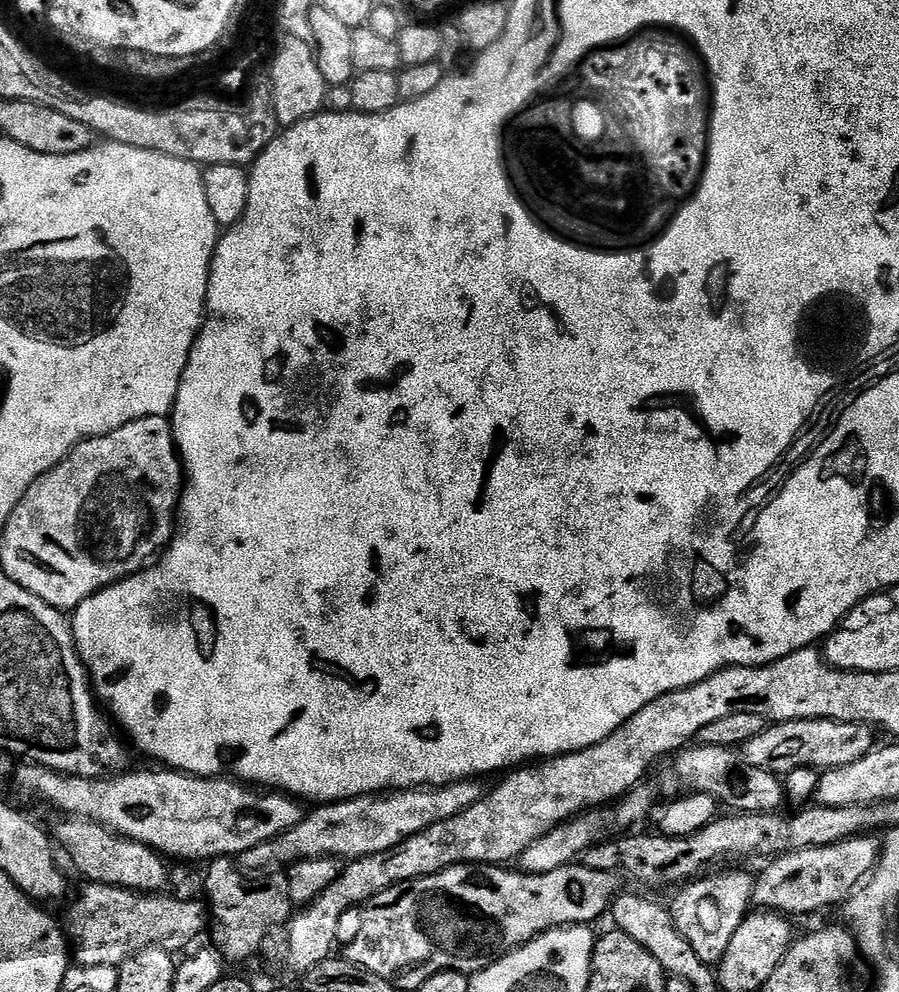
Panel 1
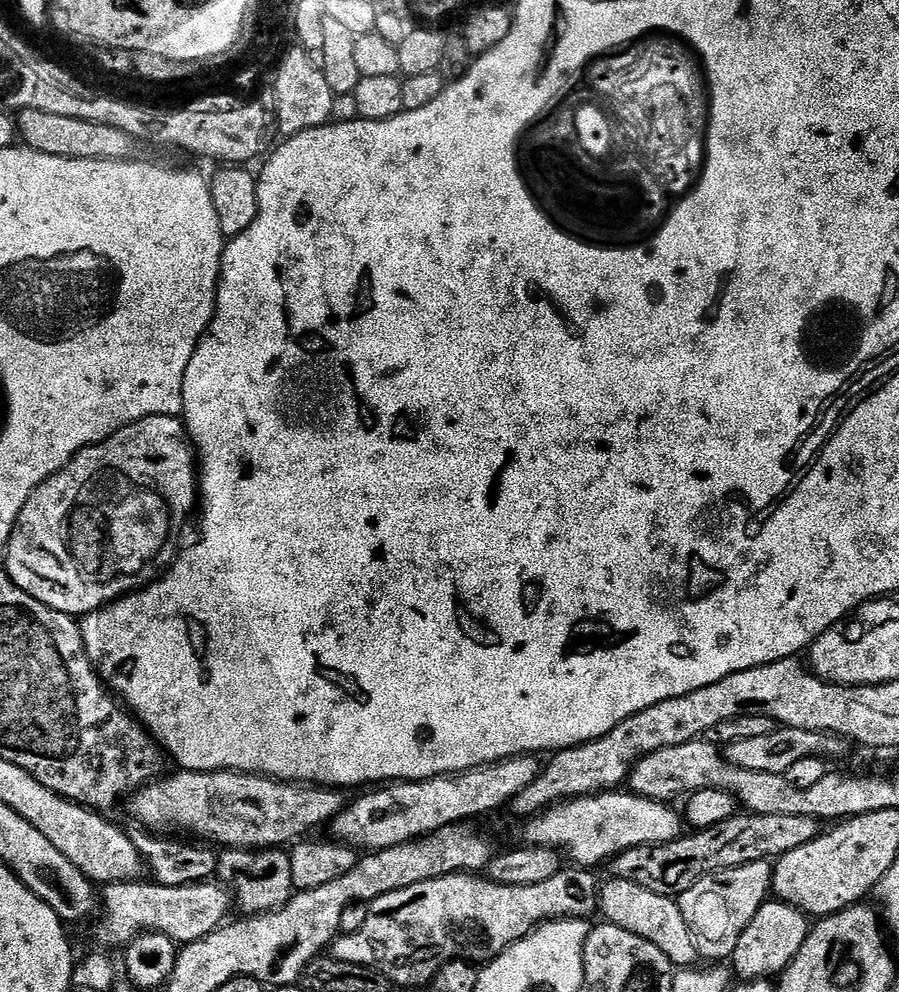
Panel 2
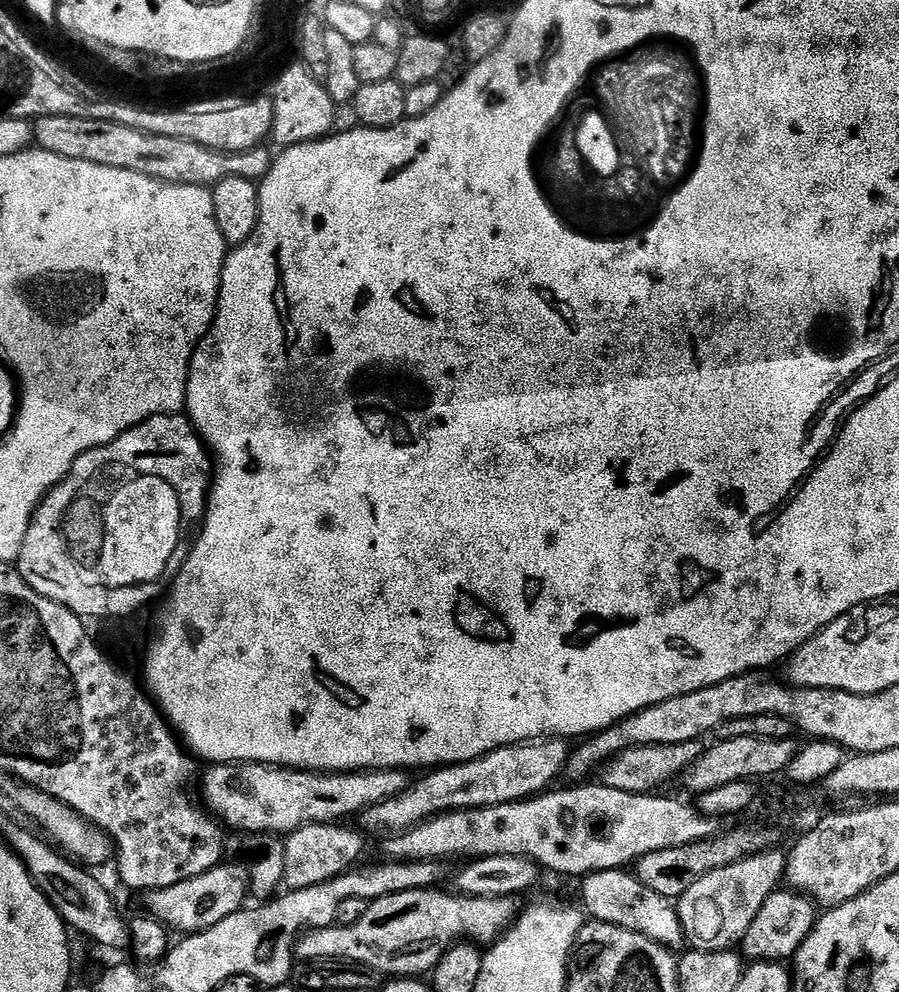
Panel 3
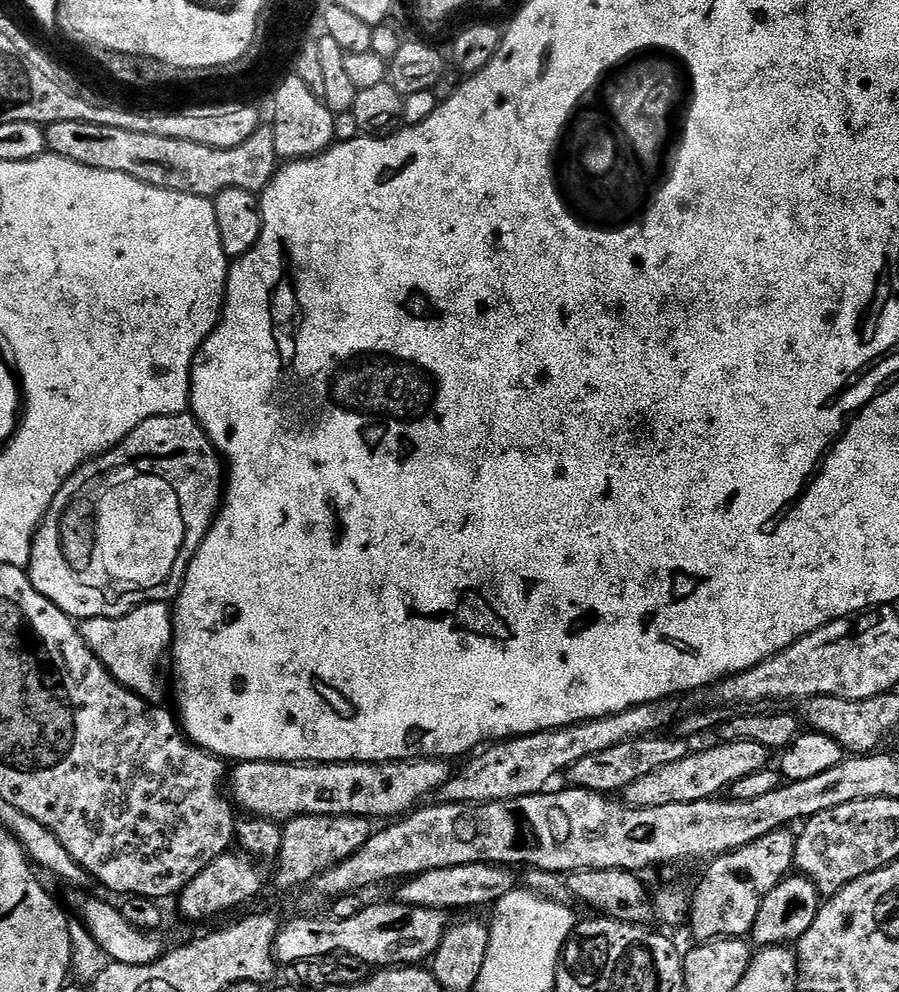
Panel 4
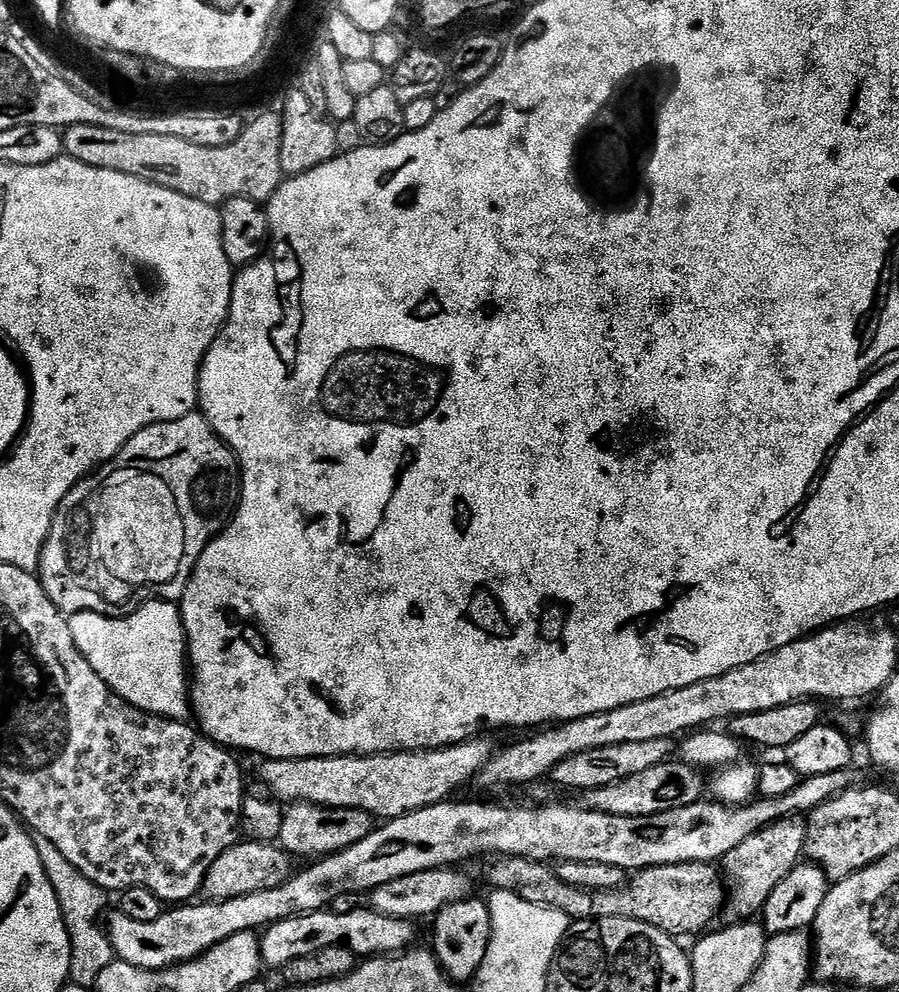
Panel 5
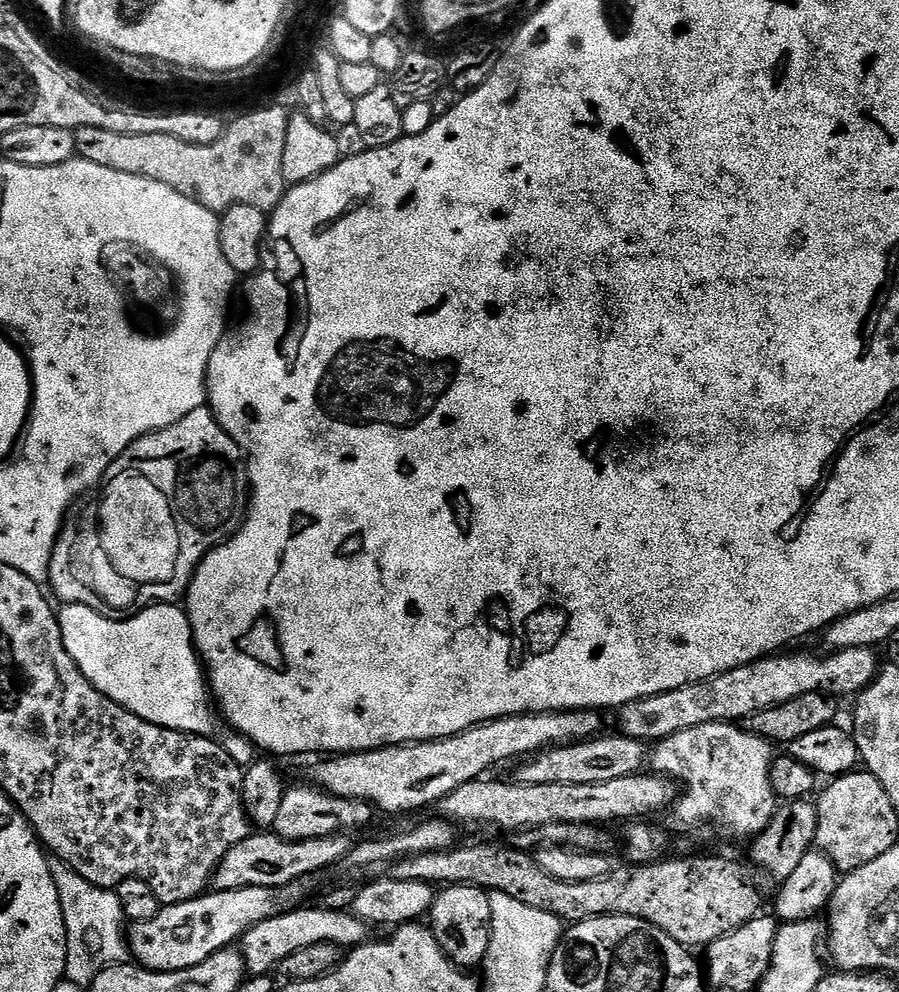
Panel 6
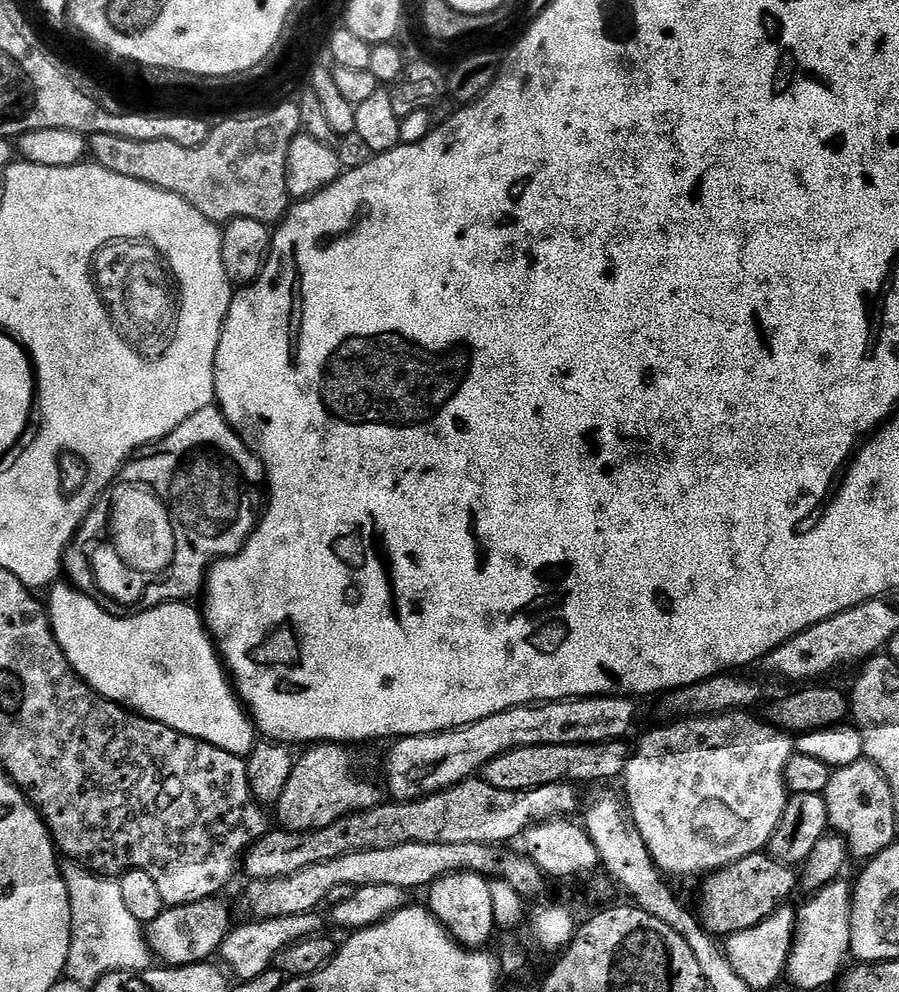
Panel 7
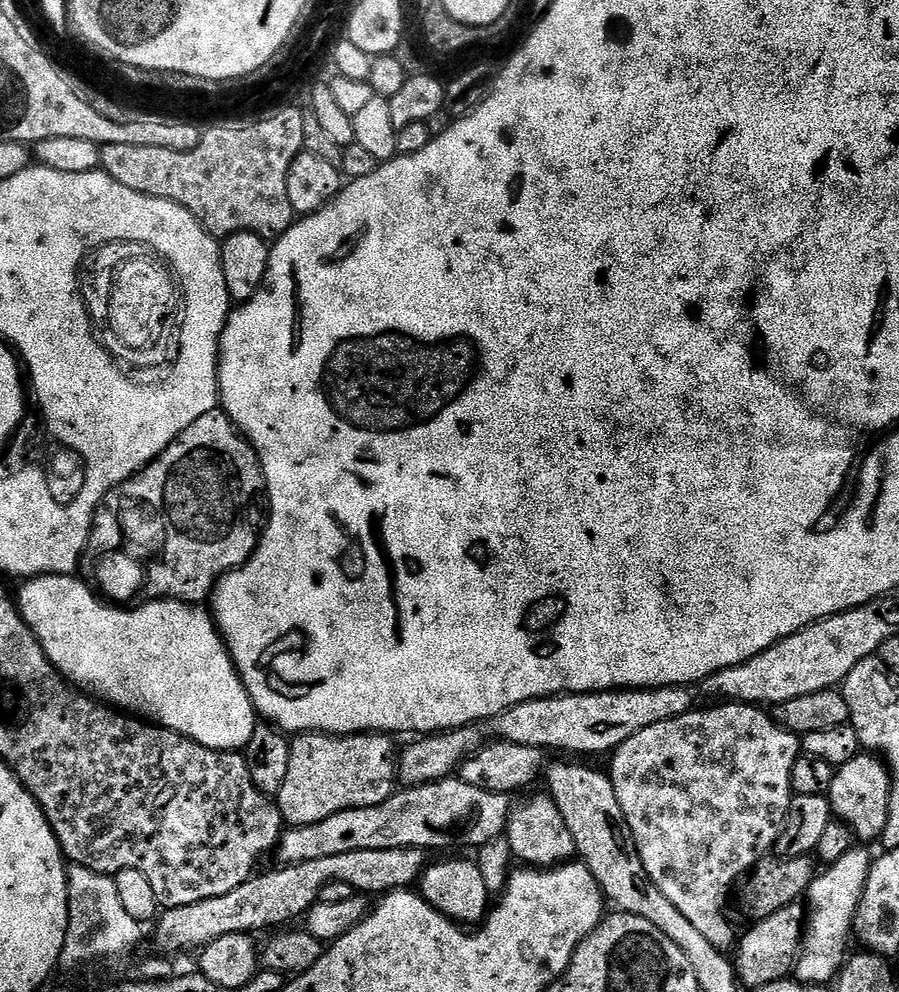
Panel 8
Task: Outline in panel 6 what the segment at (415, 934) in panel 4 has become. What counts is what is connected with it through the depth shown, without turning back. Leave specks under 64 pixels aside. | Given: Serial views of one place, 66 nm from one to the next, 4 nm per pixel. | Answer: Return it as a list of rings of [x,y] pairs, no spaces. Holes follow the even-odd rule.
[[[301,906],[266,922],[258,922],[258,926],[246,933],[242,938],[242,951],[247,971],[251,975],[267,976],[279,969],[283,960],[290,958],[290,954],[298,954],[298,950],[306,950],[306,946],[318,946],[318,942],[330,942],[342,949],[351,950],[369,939],[369,925],[351,911],[335,912],[323,906],[312,907]]]

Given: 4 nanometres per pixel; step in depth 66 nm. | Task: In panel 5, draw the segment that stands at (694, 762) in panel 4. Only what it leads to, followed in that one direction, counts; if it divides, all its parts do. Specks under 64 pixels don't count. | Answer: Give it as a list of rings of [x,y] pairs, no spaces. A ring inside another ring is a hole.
[[[665,762],[658,766],[653,766],[651,770],[645,770],[630,778],[622,778],[622,782],[614,782],[610,786],[595,788],[589,792],[583,793],[582,800],[587,807],[593,808],[596,812],[602,814],[614,814],[618,818],[650,818],[650,814],[666,814],[670,810],[685,808],[691,804],[698,804],[706,796],[706,776],[704,776],[699,767],[695,764],[685,764],[683,762]]]

